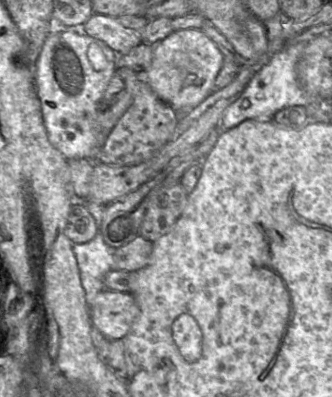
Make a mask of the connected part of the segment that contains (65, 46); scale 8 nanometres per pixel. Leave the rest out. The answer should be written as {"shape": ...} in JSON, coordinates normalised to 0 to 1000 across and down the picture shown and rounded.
{"shape":[[[163,71],[139,93],[105,166],[105,219],[148,358],[202,403],[277,401],[292,373],[280,300],[292,259],[307,247],[352,161],[352,136],[310,103],[271,93],[244,73]]]}

